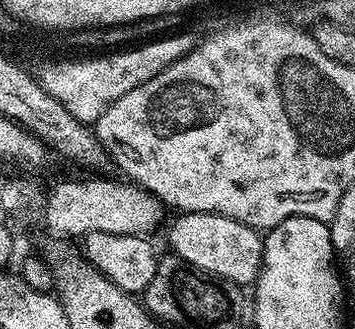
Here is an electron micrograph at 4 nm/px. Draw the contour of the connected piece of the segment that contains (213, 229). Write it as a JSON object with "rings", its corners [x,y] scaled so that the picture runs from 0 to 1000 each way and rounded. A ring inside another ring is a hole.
{"rings":[[[510,644],[493,663],[499,669],[473,693],[482,775],[589,839],[679,869],[718,866],[744,790],[744,733],[724,696],[600,644]]]}

